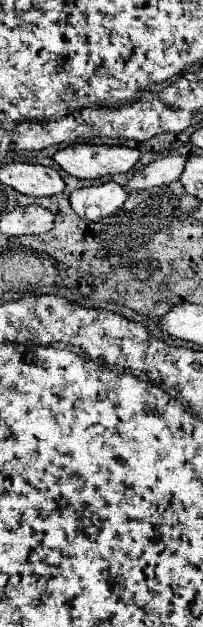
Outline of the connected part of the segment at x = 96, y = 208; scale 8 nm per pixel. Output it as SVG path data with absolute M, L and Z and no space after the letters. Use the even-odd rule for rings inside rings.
M105 182L105 184L73 190L69 196L71 208L81 218L91 222L97 222L117 212L125 200L127 200L127 190L115 182Z

